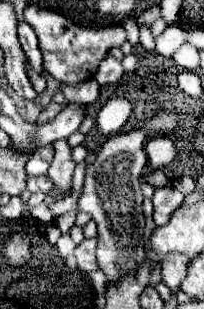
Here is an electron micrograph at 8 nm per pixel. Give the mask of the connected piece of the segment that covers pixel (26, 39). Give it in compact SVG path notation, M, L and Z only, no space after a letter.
M25 21L19 23L19 41L21 41L21 47L23 47L31 67L41 73L43 67L41 67L41 51L39 51L39 45L37 45L37 35Z

